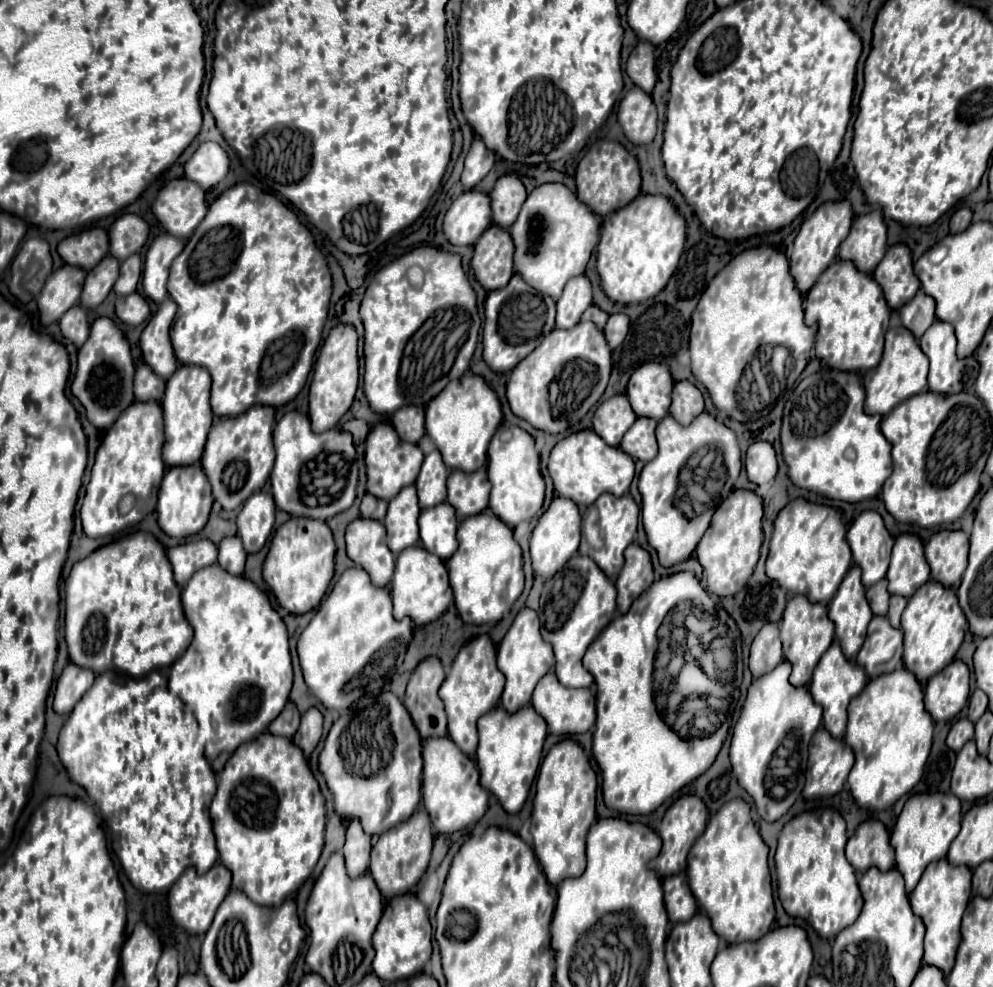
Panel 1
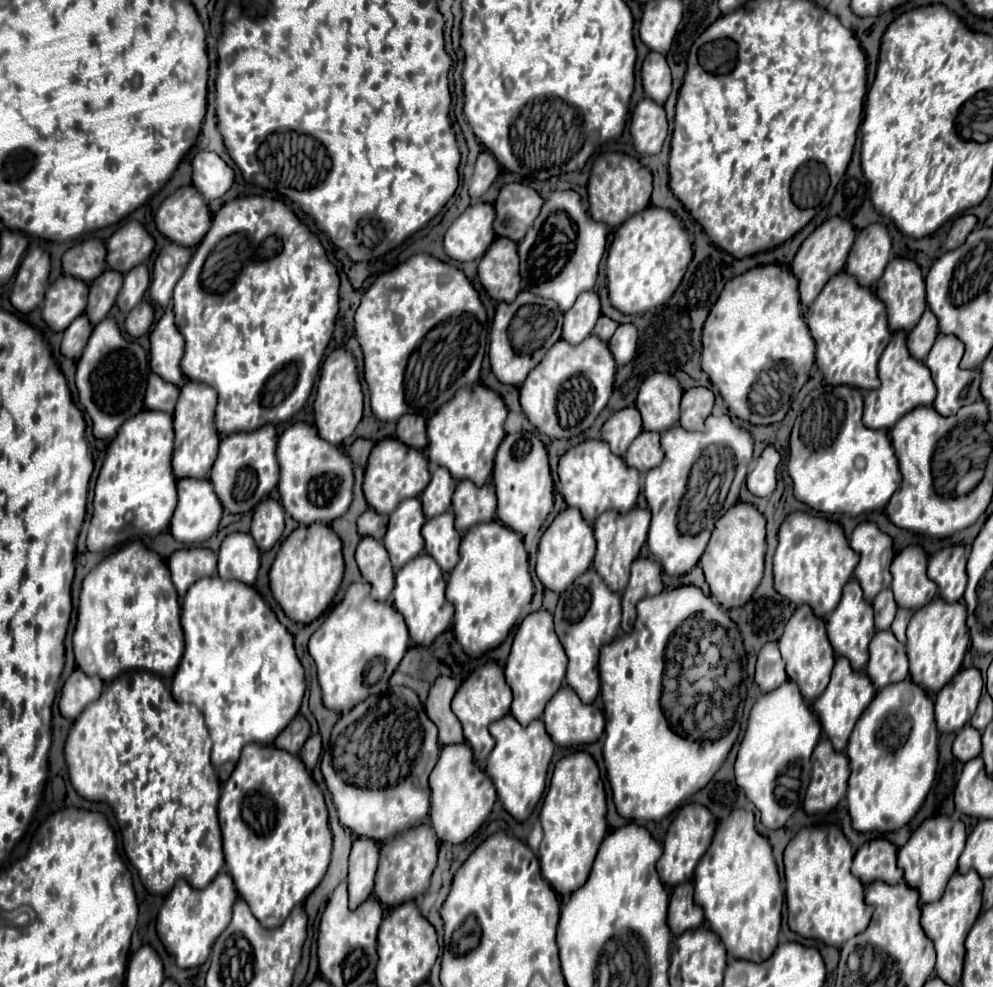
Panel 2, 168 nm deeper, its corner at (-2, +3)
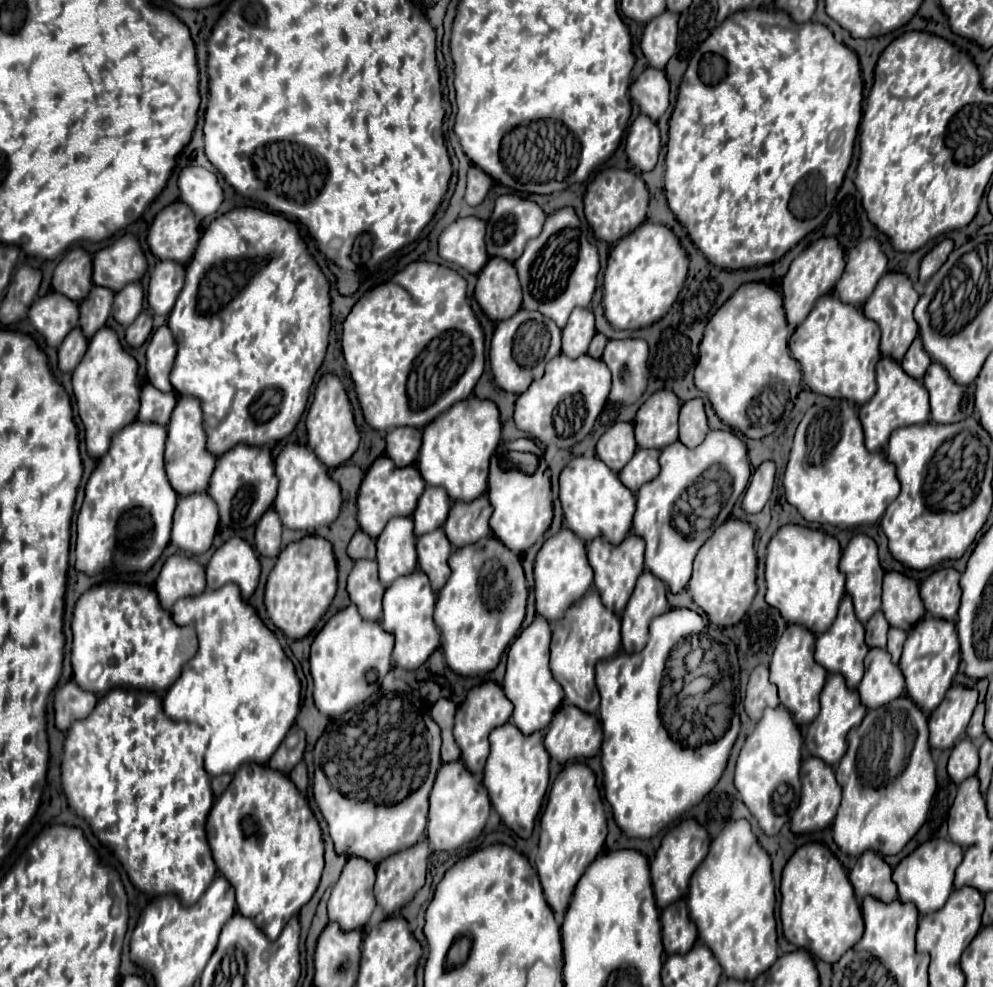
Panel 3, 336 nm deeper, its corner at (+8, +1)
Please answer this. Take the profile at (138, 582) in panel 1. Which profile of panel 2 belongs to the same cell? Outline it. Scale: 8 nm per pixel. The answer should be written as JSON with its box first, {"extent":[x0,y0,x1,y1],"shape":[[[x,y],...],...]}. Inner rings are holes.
{"extent":[73,540,183,682],"shape":[[[139,540],[129,542],[117,552],[105,556],[81,584],[79,614],[73,632],[73,652],[77,666],[89,676],[95,674],[105,682],[111,682],[115,676],[127,670],[147,670],[157,676],[171,678],[183,656],[183,628],[179,618],[181,608],[177,602],[177,590],[163,558]]]}

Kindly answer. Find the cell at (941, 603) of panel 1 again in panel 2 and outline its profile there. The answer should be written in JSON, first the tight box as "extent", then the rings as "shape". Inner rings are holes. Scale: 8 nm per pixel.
{"extent":[907,598,969,692],"shape":[[[933,598],[929,604],[913,612],[907,626],[907,656],[911,678],[927,692],[939,692],[955,672],[959,672],[965,650],[969,648],[969,628],[967,628],[967,608],[961,602],[945,602],[943,598]]]}

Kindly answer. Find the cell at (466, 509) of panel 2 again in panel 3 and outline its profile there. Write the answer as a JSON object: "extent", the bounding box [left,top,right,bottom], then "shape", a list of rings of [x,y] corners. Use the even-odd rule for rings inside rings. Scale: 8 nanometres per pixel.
{"extent":[443,496,493,548],"shape":[[[481,496],[469,504],[455,502],[453,510],[449,512],[449,518],[443,526],[449,542],[453,548],[465,548],[471,544],[477,544],[481,538],[491,534],[489,518],[493,514],[493,508],[487,500],[487,496]]]}

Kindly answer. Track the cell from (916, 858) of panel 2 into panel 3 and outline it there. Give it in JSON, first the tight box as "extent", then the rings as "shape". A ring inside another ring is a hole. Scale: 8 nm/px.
{"extent":[893,840,963,916],"shape":[[[929,840],[921,844],[913,854],[909,854],[905,860],[899,862],[899,866],[893,870],[893,882],[899,888],[899,900],[901,902],[913,902],[921,916],[933,914],[941,910],[953,892],[953,878],[957,866],[963,862],[963,850],[961,846],[953,846],[949,840]]]}

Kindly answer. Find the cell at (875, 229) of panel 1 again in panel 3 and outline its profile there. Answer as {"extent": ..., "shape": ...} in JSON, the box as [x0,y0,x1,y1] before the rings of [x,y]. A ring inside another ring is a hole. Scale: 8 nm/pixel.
{"extent":[835,238,887,308],"shape":[[[875,238],[859,242],[847,256],[847,266],[835,286],[841,302],[861,308],[873,294],[879,278],[887,272],[887,256]]]}

